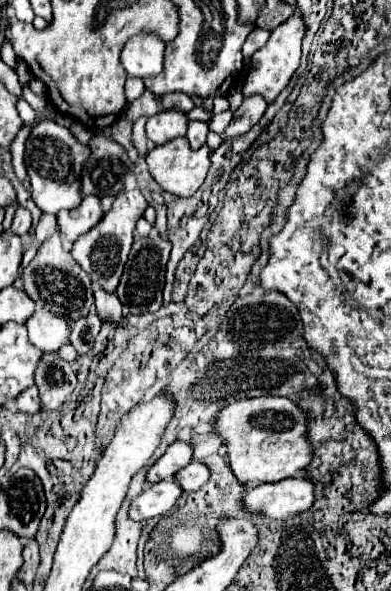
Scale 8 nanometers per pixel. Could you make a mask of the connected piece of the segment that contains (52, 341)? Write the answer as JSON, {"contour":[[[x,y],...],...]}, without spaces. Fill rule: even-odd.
{"contour":[[[36,307],[34,315],[26,321],[28,339],[40,349],[40,351],[58,351],[64,343],[70,341],[70,329],[66,327],[66,321],[58,315],[48,315],[42,307]]]}

